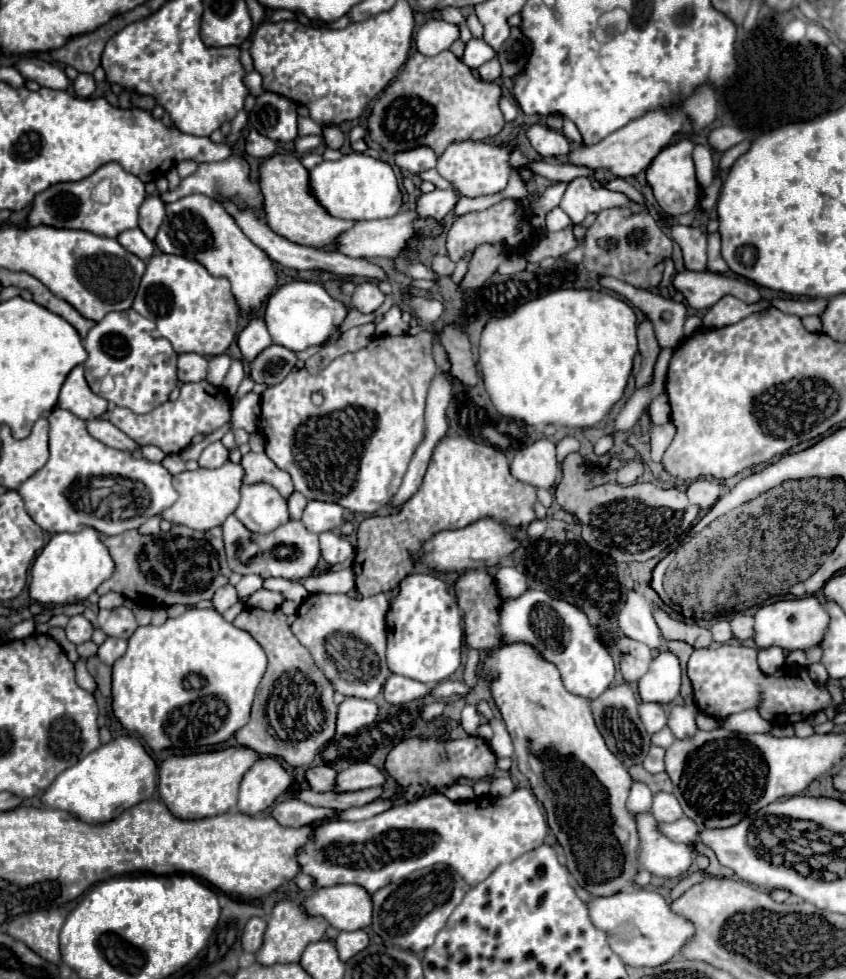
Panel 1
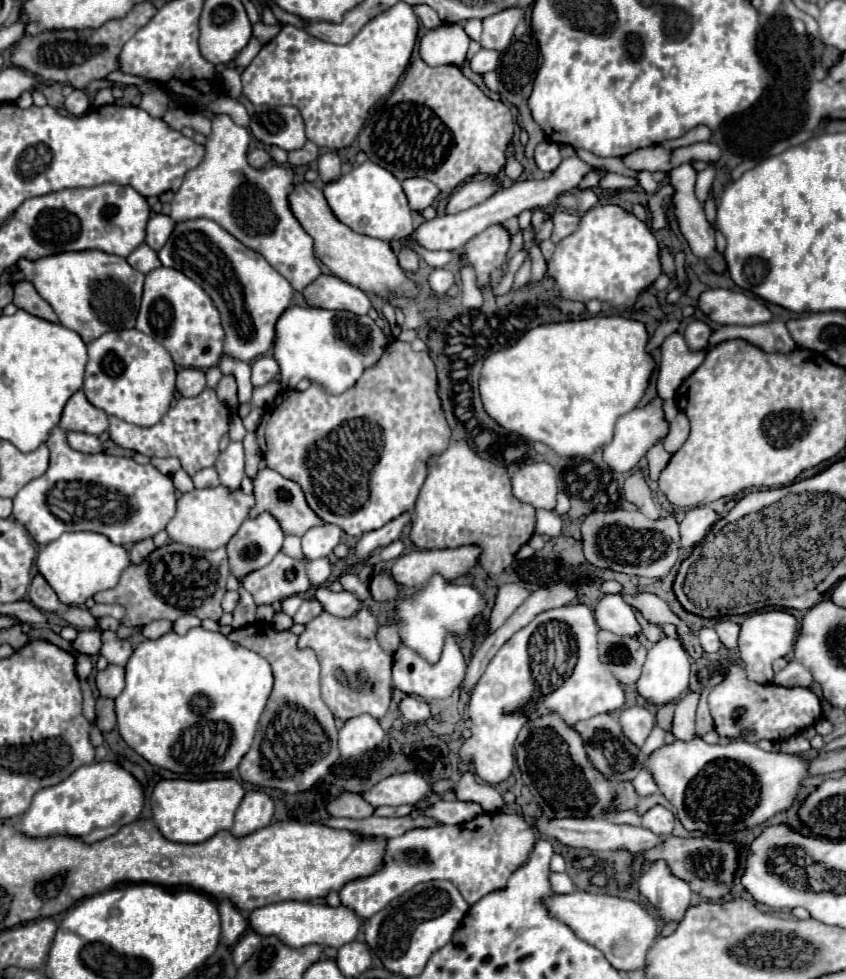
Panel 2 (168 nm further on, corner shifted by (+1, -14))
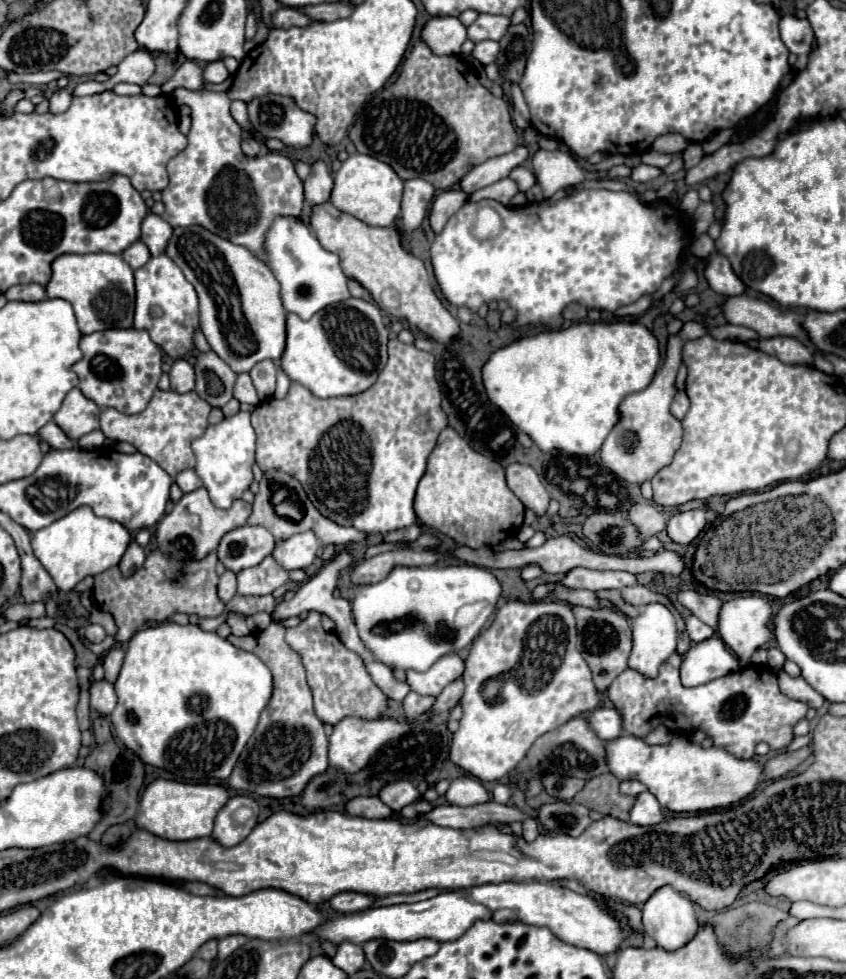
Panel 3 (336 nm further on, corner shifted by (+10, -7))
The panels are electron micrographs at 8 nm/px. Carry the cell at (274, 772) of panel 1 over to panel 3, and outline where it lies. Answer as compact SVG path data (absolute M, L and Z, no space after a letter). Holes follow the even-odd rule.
M236 795L232 799L228 799L228 803L218 811L218 823L214 823L214 831L212 837L218 839L224 847L232 847L236 843L240 843L256 825L258 819L258 803L248 797L248 795ZM240 807L250 807L252 809L252 817L246 819L244 823L236 823L234 813Z

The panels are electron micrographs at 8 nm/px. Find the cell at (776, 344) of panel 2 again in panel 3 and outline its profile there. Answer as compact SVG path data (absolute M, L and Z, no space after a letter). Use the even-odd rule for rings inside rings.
M770 337L760 339L758 349L778 357L782 363L808 363L812 365L812 349L808 351L806 343L796 337Z

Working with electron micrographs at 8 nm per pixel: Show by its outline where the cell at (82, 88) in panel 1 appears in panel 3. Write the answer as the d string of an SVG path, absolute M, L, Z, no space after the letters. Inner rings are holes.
M58 89L52 93L50 101L50 113L64 113L72 103L72 93L66 89Z

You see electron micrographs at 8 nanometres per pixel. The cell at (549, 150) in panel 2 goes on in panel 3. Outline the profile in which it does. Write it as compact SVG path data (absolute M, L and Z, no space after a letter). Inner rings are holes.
M538 149L532 157L536 179L544 191L544 197L554 195L556 191L578 185L586 181L584 171L578 167L578 163L564 151L546 151Z

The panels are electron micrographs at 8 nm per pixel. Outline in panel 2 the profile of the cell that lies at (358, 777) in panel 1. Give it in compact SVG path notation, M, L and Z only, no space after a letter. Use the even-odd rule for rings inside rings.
M405 772L389 776L375 784L369 792L361 794L373 806L401 806L401 804L419 804L431 786L417 772Z

